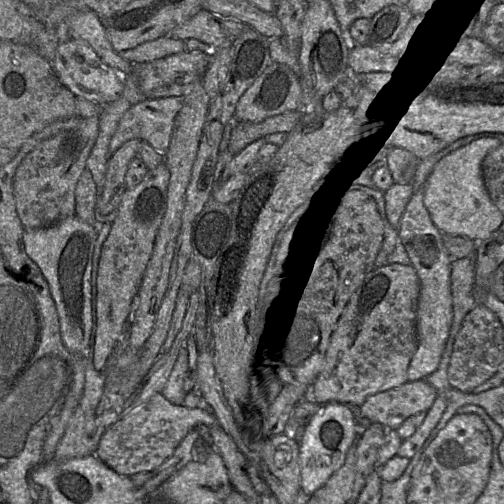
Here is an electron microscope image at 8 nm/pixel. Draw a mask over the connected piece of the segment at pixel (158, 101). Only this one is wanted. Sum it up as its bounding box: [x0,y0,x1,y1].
[109,97,182,157]

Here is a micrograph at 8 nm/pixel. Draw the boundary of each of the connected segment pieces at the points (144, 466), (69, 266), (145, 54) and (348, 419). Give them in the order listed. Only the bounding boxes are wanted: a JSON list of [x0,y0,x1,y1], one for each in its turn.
[[95,393,217,477],[23,215,98,358],[120,35,186,64],[299,404,360,496]]

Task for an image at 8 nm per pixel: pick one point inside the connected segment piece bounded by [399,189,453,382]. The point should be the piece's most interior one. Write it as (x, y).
(422, 240)

